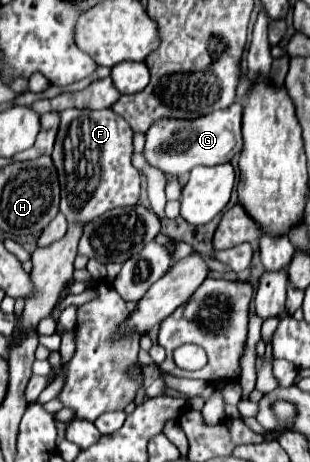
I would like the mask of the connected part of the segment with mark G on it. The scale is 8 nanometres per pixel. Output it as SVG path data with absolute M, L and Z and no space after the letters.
M239 102L225 110L211 112L197 120L161 120L155 122L145 134L147 144L143 156L155 168L171 176L185 176L195 166L215 166L231 162L235 154L243 150L241 138L241 110Z

